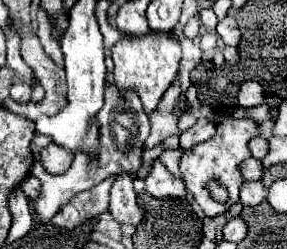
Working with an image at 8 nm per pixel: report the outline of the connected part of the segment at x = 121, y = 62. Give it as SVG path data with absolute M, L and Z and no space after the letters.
M147 32L147 34L123 34L123 38L111 50L115 62L115 84L121 90L135 90L143 102L147 114L151 114L165 90L175 82L181 60L181 46L173 32Z

